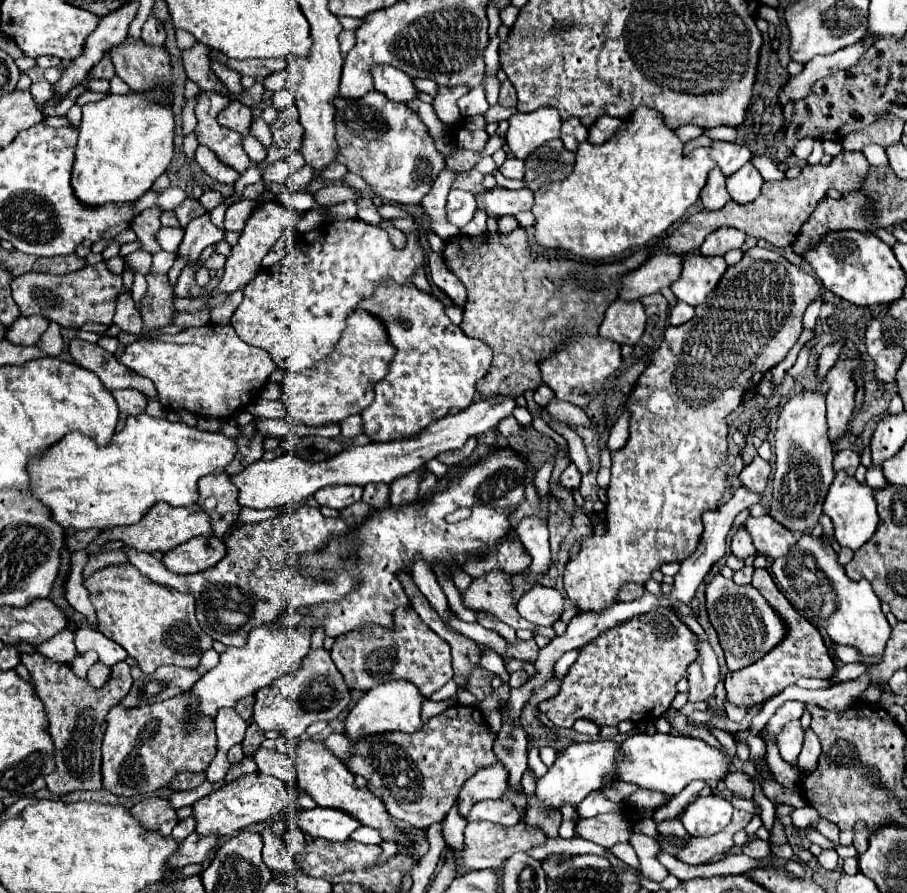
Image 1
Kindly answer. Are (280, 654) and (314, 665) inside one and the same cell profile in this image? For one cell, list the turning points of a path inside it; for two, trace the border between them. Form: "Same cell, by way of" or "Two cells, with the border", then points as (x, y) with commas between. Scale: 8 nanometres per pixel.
Two cells, with the border (254, 695), (255, 692), (270, 686), (281, 676), (292, 674), (299, 670), (303, 660), (306, 659), (307, 654), (312, 650)

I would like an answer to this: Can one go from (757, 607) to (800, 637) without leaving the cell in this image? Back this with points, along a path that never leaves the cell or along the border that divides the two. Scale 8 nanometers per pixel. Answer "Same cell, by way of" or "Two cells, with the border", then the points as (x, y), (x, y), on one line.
Two cells, with the border (778, 646), (789, 635), (786, 619), (765, 600), (759, 589), (755, 588)

